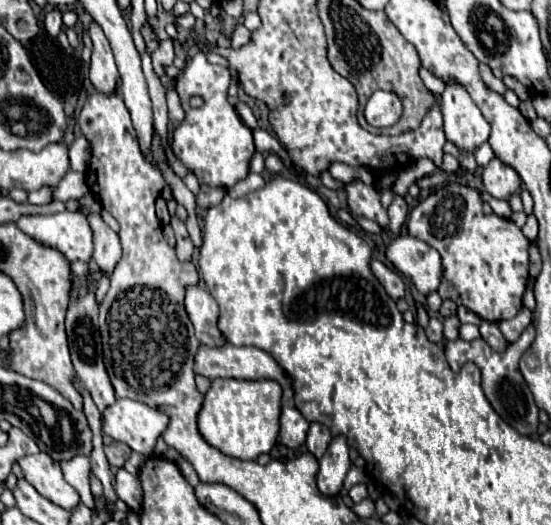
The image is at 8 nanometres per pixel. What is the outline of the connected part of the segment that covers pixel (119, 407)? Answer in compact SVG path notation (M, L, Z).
M118 398L102 412L104 434L146 456L152 454L156 438L162 436L166 426L168 416L130 398Z

